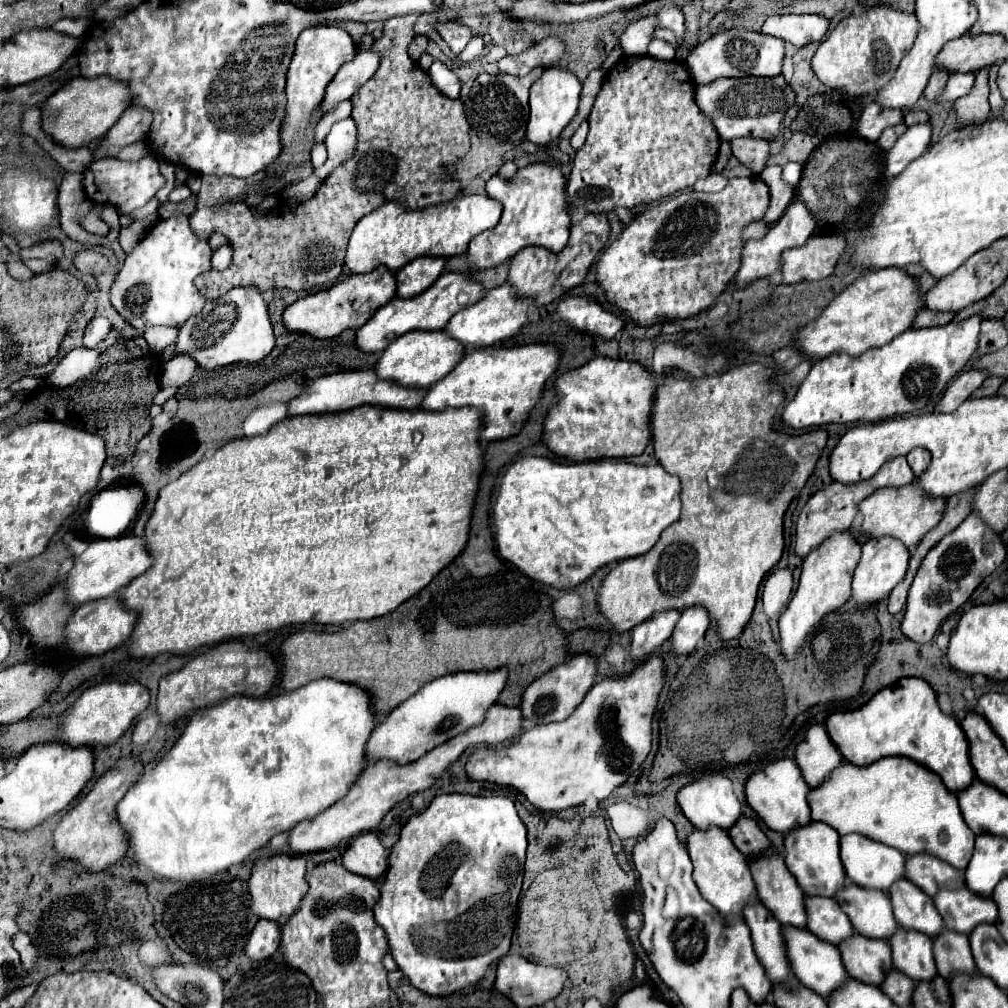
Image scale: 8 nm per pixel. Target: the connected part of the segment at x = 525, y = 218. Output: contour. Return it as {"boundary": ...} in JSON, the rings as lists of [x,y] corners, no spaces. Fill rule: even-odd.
{"boundary":[[[533,163],[519,169],[511,181],[503,181],[497,175],[491,177],[485,189],[491,199],[503,205],[503,215],[495,229],[483,231],[469,243],[469,249],[465,253],[469,273],[493,269],[515,257],[515,253],[523,247],[537,245],[545,247],[551,253],[559,253],[567,245],[571,219],[563,199],[565,179],[559,167],[547,163]]]}

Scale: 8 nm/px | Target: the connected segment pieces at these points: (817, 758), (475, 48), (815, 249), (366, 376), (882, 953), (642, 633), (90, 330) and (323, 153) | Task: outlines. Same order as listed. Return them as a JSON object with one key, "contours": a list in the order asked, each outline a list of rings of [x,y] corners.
{"contours":[[[[813,725],[805,733],[805,739],[797,745],[795,761],[801,767],[805,781],[809,781],[809,785],[817,789],[841,765],[843,759],[835,743],[829,739],[825,727]]],[[[477,37],[477,39],[473,39],[473,41],[467,45],[467,49],[459,55],[459,59],[461,59],[461,61],[471,61],[473,57],[477,57],[477,55],[483,51],[483,47],[485,47],[485,45],[483,45],[483,39]]],[[[811,237],[805,245],[783,251],[781,255],[781,283],[795,285],[801,281],[825,279],[833,273],[835,263],[845,251],[845,237]]],[[[341,371],[315,379],[299,397],[289,401],[289,417],[299,415],[323,415],[323,413],[341,413],[361,405],[375,405],[387,409],[407,409],[413,411],[419,407],[423,389],[403,389],[393,381],[381,381],[373,371]]],[[[861,935],[851,937],[841,947],[841,957],[847,973],[867,985],[879,987],[893,969],[891,947],[887,941],[873,941]]],[[[667,611],[657,613],[649,621],[637,625],[631,631],[631,659],[645,661],[649,655],[659,651],[659,647],[671,637],[679,617],[681,617],[679,611]]],[[[93,317],[85,329],[83,335],[83,345],[93,349],[95,345],[99,345],[101,341],[105,341],[105,337],[111,331],[111,321],[107,317]]],[[[323,142],[317,143],[311,151],[311,162],[314,169],[319,168],[327,160],[327,150]]]]}

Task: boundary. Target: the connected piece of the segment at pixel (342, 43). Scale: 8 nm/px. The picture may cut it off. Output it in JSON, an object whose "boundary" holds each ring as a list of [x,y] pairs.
{"boundary":[[[317,25],[301,31],[295,43],[295,53],[287,71],[287,85],[285,85],[287,107],[285,107],[285,117],[281,121],[281,145],[285,149],[301,149],[307,131],[313,127],[313,113],[319,109],[327,85],[331,83],[339,67],[351,61],[355,53],[357,53],[355,41],[341,27]]]}

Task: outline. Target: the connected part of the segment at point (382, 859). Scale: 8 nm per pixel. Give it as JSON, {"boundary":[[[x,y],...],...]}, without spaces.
{"boundary":[[[375,833],[359,835],[343,853],[343,867],[361,877],[377,879],[389,867],[389,853]]]}

